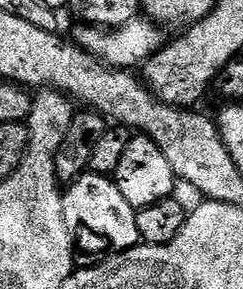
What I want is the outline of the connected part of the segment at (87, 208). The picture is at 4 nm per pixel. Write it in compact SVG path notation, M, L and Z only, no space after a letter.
M89 171L69 182L62 202L64 203L64 219L68 223L68 231L74 236L74 244L86 253L102 253L98 255L113 255L123 253L126 249L133 249L139 244L138 228L136 227L137 212L120 195L120 187L105 173L91 173Z

